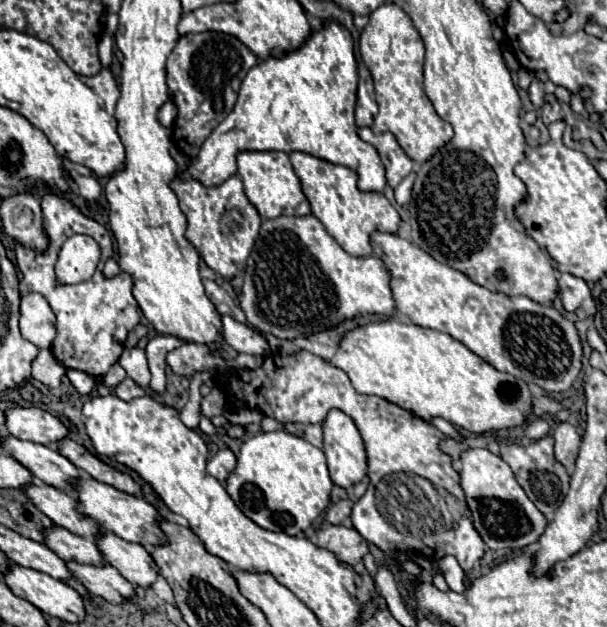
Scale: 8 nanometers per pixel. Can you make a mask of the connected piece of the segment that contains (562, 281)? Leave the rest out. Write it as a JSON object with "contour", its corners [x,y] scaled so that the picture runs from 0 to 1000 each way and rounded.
{"contour":[[[924,437],[921,440],[921,472],[928,478],[928,488],[934,498],[944,498],[957,488],[957,482],[974,472],[974,459],[964,447],[944,440],[944,437]]]}

